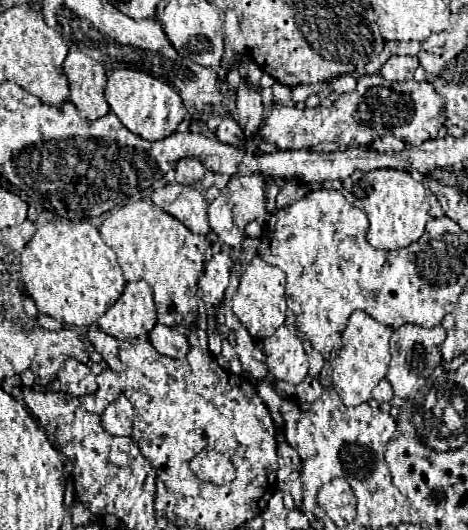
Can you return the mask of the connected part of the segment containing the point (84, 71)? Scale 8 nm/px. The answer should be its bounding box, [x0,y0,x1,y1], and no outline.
[62,50,108,120]

